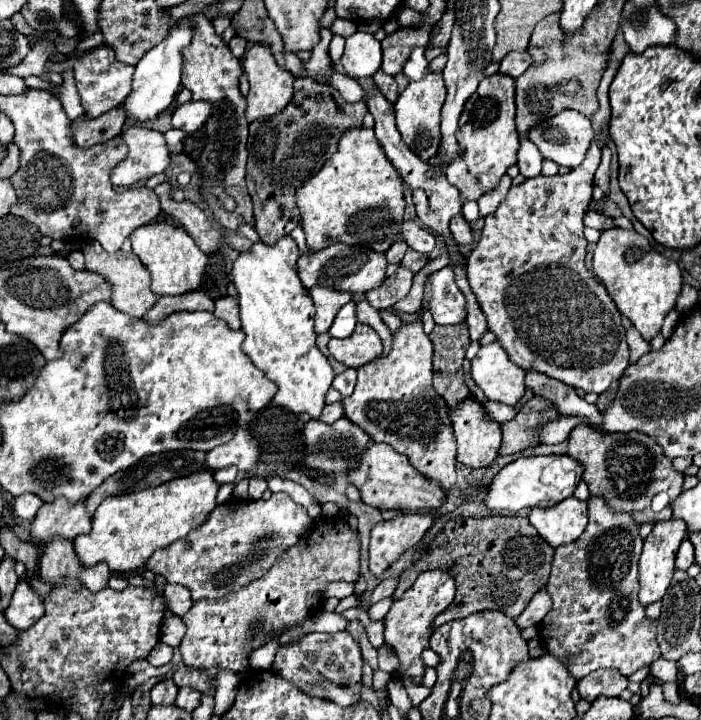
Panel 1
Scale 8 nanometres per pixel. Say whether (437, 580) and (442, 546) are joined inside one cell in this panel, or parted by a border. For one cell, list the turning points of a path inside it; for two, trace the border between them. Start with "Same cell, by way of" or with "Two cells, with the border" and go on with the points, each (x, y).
Two cells, with the border (402, 597), (403, 593), (411, 588), (411, 585), (413, 585), (415, 579), (421, 573), (435, 569), (446, 571), (456, 583), (455, 600), (435, 620)

